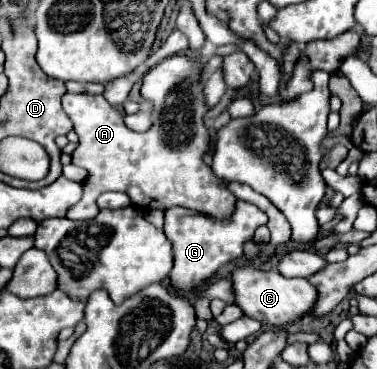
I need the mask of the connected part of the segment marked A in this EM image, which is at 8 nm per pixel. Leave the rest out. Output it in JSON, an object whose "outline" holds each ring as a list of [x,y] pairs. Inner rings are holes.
{"outline":[[[174,54],[146,74],[140,89],[141,96],[152,104],[152,124],[146,132],[132,132],[126,128],[118,110],[102,96],[67,92],[62,97],[62,107],[72,116],[74,132],[80,138],[78,148],[72,152],[72,164],[88,172],[84,194],[66,216],[70,220],[88,220],[98,212],[96,198],[102,192],[120,190],[130,196],[132,206],[142,210],[182,206],[216,220],[228,220],[236,196],[224,190],[226,180],[216,178],[212,168],[202,160],[210,150],[212,138],[204,126],[204,114],[210,108],[204,102],[204,80],[198,60],[190,54]],[[86,98],[90,98],[90,102]]]}

